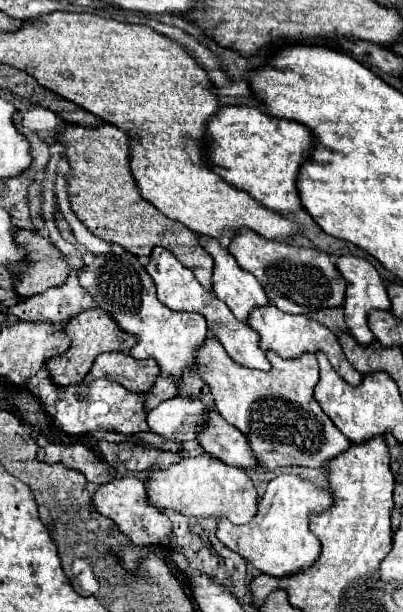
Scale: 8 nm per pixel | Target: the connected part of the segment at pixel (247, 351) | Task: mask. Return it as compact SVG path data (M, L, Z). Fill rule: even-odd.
M154 247L152 255L150 255L150 263L146 265L146 271L148 275L154 279L156 283L156 289L158 289L158 299L168 307L168 309L174 309L174 311L196 311L196 313L204 313L206 317L206 323L208 323L208 329L210 329L210 335L218 337L222 347L226 349L226 353L240 365L244 367L252 367L252 369L260 369L260 371L268 371L270 369L270 363L264 355L264 351L260 349L258 345L258 333L248 325L248 323L242 323L238 321L230 309L226 307L224 301L220 301L214 291L208 291L204 289L194 273L190 269L186 269L168 249L164 247Z

